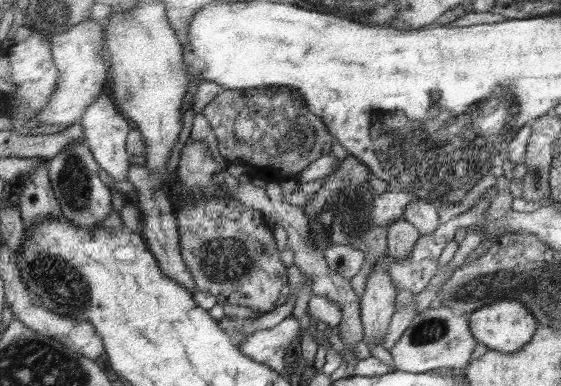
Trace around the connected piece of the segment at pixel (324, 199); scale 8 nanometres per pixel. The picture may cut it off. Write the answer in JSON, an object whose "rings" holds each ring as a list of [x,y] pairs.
{"rings":[[[350,153],[343,161],[338,162],[338,169],[324,178],[323,187],[303,206],[307,217],[310,217],[312,240],[321,251],[329,244],[352,246],[365,230],[375,226],[372,222],[372,205],[377,191],[373,191],[367,181],[373,174]]]}

